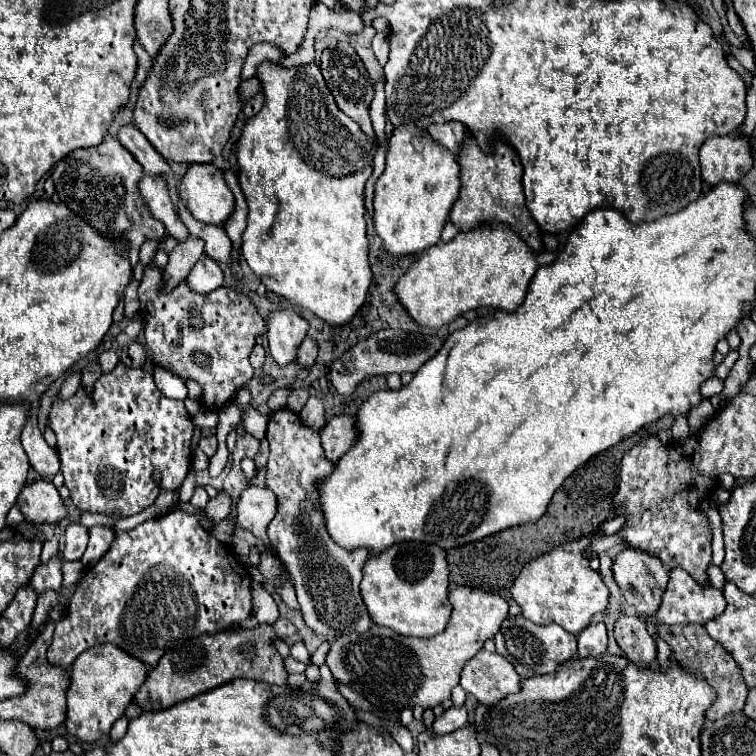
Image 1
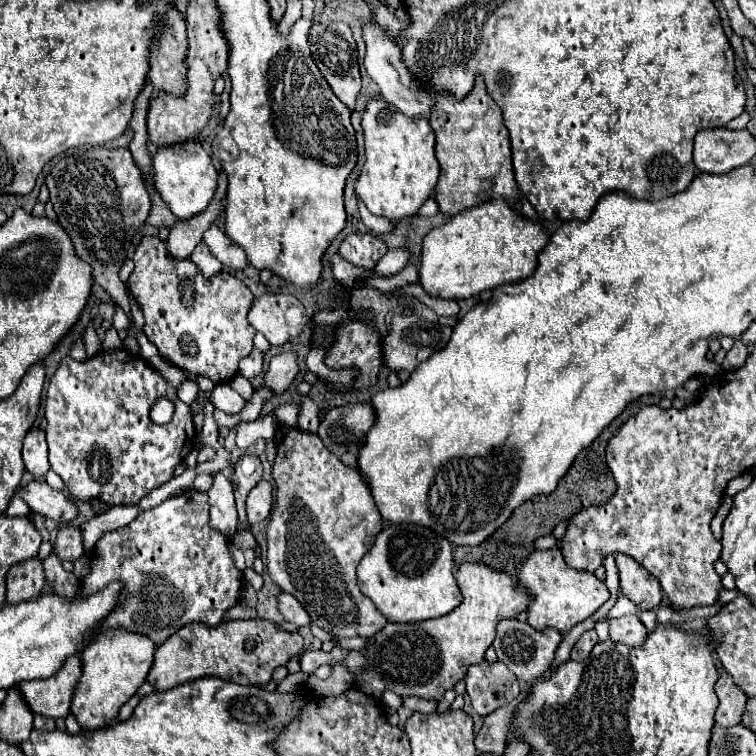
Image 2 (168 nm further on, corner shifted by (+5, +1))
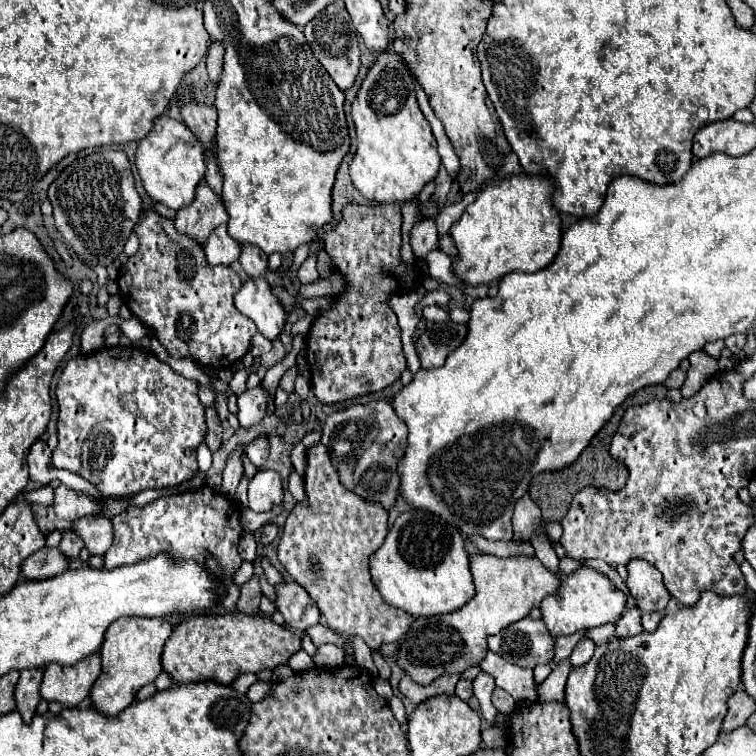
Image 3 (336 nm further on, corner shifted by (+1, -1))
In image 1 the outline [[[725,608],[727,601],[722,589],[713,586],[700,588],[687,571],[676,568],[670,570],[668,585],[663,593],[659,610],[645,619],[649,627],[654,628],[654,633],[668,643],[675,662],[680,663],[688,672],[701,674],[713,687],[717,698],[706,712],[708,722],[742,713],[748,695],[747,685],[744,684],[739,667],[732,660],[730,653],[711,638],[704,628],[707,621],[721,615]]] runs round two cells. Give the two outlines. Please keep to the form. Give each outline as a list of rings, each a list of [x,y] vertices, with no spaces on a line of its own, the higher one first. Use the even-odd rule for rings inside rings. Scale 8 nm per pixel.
[[[676,568],[670,570],[668,585],[663,593],[662,603],[659,610],[651,616],[647,616],[649,627],[657,625],[678,625],[678,624],[699,624],[704,626],[707,621],[717,617],[727,608],[722,589],[713,586],[710,588],[700,588],[696,581],[687,574],[687,571]]]
[[[678,624],[678,625],[657,625],[654,633],[658,634],[670,646],[673,652],[673,659],[680,663],[686,671],[701,674],[709,682],[717,694],[716,701],[706,712],[706,720],[715,722],[727,716],[734,716],[742,713],[748,695],[747,685],[740,676],[739,667],[734,663],[730,653],[724,649],[723,645],[711,638],[704,626],[699,624]]]

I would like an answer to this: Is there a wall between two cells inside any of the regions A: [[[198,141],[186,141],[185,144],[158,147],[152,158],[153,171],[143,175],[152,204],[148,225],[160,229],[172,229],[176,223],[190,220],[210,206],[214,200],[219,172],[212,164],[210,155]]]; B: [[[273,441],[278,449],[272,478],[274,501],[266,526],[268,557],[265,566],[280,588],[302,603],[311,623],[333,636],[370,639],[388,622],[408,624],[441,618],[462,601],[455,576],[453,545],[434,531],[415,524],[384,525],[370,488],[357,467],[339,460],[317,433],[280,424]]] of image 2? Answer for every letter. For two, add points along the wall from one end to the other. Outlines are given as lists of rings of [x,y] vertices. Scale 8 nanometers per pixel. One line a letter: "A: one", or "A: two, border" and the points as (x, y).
A: two, border (153, 171), (156, 191), (166, 206), (182, 220)
B: two, border (384, 525), (375, 536), (369, 550), (357, 563), (356, 583), (359, 590), (388, 621)

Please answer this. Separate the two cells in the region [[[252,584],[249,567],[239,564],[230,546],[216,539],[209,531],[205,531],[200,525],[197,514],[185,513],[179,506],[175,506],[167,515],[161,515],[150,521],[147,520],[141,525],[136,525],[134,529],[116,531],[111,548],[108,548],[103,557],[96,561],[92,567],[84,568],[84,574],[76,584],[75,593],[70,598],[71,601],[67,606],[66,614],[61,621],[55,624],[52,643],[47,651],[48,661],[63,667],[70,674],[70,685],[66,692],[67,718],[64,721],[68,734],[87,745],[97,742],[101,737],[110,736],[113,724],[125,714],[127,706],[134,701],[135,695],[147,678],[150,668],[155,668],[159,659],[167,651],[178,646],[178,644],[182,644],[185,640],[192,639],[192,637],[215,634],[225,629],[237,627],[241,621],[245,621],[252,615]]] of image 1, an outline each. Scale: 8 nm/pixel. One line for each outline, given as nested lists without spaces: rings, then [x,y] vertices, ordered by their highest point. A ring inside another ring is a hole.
[[[175,506],[167,515],[161,515],[155,517],[150,521],[147,520],[141,525],[136,525],[134,529],[126,531],[116,531],[115,540],[111,544],[111,548],[108,548],[104,552],[103,557],[96,561],[92,567],[84,568],[84,574],[76,584],[75,593],[71,597],[71,601],[68,604],[68,610],[66,614],[57,622],[54,627],[52,635],[52,643],[49,646],[48,661],[52,664],[63,667],[63,669],[70,671],[71,666],[75,662],[75,659],[86,652],[87,649],[91,649],[94,645],[100,645],[104,643],[111,643],[117,645],[123,651],[126,651],[130,655],[134,655],[143,663],[146,663],[150,668],[155,668],[159,659],[167,653],[167,651],[182,644],[185,640],[192,639],[203,634],[215,634],[219,631],[224,631],[232,627],[237,627],[241,621],[245,621],[250,615],[252,615],[252,578],[250,577],[250,569],[246,566],[241,566],[235,555],[233,555],[230,546],[219,541],[210,533],[205,531],[200,525],[198,515],[193,513],[185,513],[179,506]]]
[[[94,645],[81,653],[71,666],[70,685],[66,692],[67,718],[64,725],[72,737],[87,745],[110,736],[113,724],[125,714],[139,687],[147,678],[150,666],[117,645]]]

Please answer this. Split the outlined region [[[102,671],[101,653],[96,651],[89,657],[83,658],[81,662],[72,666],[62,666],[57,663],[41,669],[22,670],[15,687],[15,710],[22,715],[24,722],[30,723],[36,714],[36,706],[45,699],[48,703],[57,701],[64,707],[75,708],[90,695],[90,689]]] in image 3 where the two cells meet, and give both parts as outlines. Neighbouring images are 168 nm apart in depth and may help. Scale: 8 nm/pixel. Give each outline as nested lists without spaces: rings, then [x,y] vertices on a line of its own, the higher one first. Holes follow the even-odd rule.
[[[96,651],[72,666],[53,663],[45,667],[41,698],[75,708],[90,695],[90,689],[102,671],[101,653]]]
[[[45,668],[25,669],[20,673],[19,680],[15,687],[15,710],[22,715],[24,722],[30,723],[32,717],[36,714],[36,706],[38,706],[38,703],[41,701],[43,675],[45,675]]]

